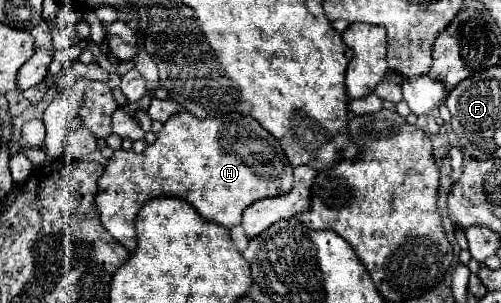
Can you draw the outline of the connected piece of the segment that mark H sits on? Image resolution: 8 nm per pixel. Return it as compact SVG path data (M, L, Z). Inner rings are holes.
M189 112L173 114L165 124L163 130L157 134L155 144L147 146L141 154L135 154L133 150L115 150L109 158L103 176L97 180L99 192L95 196L95 208L101 218L101 226L113 234L117 242L121 242L129 252L137 246L137 234L135 234L135 216L137 210L155 196L177 196L187 200L197 208L197 212L223 228L233 228L241 222L241 212L253 204L255 200L267 198L267 196L281 196L293 186L293 168L287 162L287 156L279 142L251 116L243 114L225 114L217 118L205 118L199 120Z

